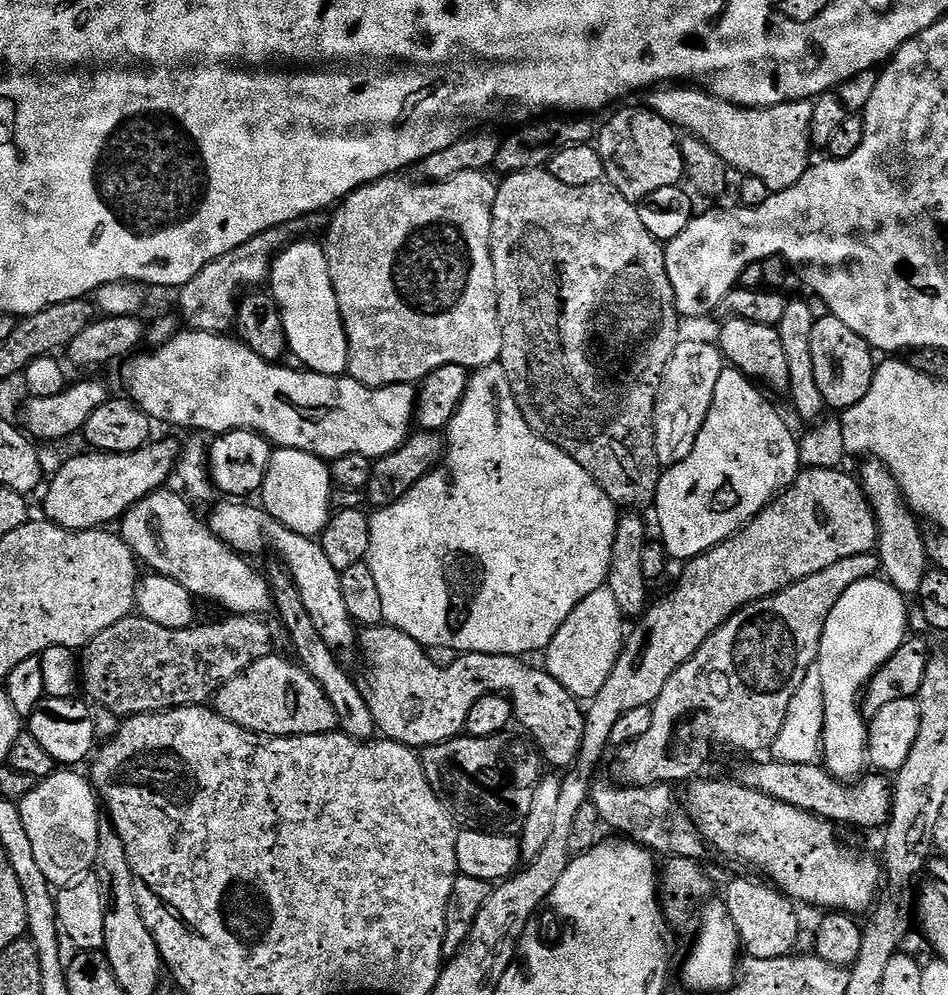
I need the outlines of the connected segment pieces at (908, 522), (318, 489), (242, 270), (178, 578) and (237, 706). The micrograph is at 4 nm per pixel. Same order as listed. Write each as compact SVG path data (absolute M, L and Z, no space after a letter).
M868 458L865 461L860 472L858 471L858 479L860 489L864 491L864 496L868 499L868 505L872 507L872 513L876 519L878 555L883 575L888 583L893 584L899 592L919 593L922 580L930 571L930 561L926 554L926 542L924 541L925 529L920 529L921 521L908 507L908 501L904 499L900 483L894 478L891 470L882 461L875 458Z
M276 448L266 470L264 484L258 493L264 511L274 517L277 524L286 526L303 536L319 537L334 511L334 481L331 467L320 457L294 450Z
M311 212L309 216L302 216L299 220L291 220L288 224L266 230L262 234L250 238L250 242L238 246L238 250L207 264L194 279L186 282L184 287L179 289L181 312L179 315L182 320L182 315L184 315L184 320L188 323L185 325L198 332L227 333L236 322L238 297L241 295L240 288L252 290L263 285L260 283L263 280L265 283L269 279L272 261L279 253L283 252L295 240L307 237L309 234L316 234L312 232L318 231L320 227L321 231L325 224L325 217L321 213Z
M168 491L151 492L146 499L129 508L119 521L119 535L130 546L137 561L155 575L169 576L193 598L201 596L221 604L225 613L258 617L268 614L264 612L271 613L273 597L265 573L255 572L245 557L221 542L211 527L192 513L193 505L179 491Z
M279 654L258 658L258 662L254 662L245 672L223 684L216 691L214 710L226 718L226 722L234 722L234 726L242 726L247 732L256 732L260 736L313 736L334 732L338 728L334 706L322 686L295 659L287 660Z

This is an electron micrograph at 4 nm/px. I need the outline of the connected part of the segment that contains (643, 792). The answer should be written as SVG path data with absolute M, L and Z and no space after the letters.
M593 783L590 803L598 810L605 829L614 831L634 844L640 844L660 858L690 858L699 861L706 852L704 839L688 816L688 809L676 788L667 784L655 784L645 788L630 788L619 783Z

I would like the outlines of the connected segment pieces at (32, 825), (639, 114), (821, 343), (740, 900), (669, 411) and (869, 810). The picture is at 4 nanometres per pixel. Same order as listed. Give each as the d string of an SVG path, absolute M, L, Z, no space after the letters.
M79 771L53 772L19 801L26 834L30 834L30 842L34 845L34 858L53 886L73 883L91 873L98 854L98 834L102 823L98 793L87 775L79 776L76 772Z
M647 106L613 111L598 132L598 147L607 183L613 184L633 202L645 200L654 190L677 186L686 176L686 161L678 130L666 118L654 114Z
M831 314L821 315L810 338L810 354L814 354L814 376L818 378L818 390L822 390L822 398L829 409L843 410L866 398L876 373L872 360L874 352L861 336L846 326L846 322L838 322L838 318Z
M732 880L728 884L728 893L722 896L729 910L729 916L737 928L743 951L753 960L769 960L779 956L789 955L796 944L796 939L800 936L800 920L796 917L793 901L785 896L779 888L771 883L763 882L759 884L756 880Z
M681 339L666 366L660 383L660 393L656 396L656 449L661 465L671 466L682 462L688 457L690 450L694 450L694 442L702 430L702 422L706 422L706 414L710 414L712 409L714 386L718 386L718 378L725 367L724 355L715 343L707 344L704 340Z
M773 758L766 759L765 764L744 764L734 773L737 784L746 786L750 790L758 790L778 802L786 802L798 810L806 810L810 814L820 816L824 820L831 820L837 826L853 824L856 828L876 828L887 825L888 817L892 811L892 792L883 775L871 774L857 779L855 782L845 782L832 775L827 768L819 763L795 764L794 762L778 761Z

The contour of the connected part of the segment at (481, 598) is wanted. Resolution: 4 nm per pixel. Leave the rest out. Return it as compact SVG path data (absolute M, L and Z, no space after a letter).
M499 362L495 364L487 364L484 368L477 368L469 375L468 389L462 398L462 402L458 406L458 410L454 414L454 418L448 423L446 429L446 451L443 460L436 465L433 472L429 472L424 476L413 488L408 491L402 498L398 498L398 502L394 502L385 508L377 508L370 516L370 550L368 551L367 563L370 566L370 574L374 574L374 582L378 585L378 590L382 597L382 614L384 615L384 623L389 628L397 628L406 634L410 634L410 638L414 638L417 642L424 645L425 648L430 646L450 646L451 649L460 652L481 652L482 654L502 654L503 656L527 657L527 652L543 653L551 644L551 640L558 634L559 628L566 618L570 617L571 612L584 598L594 593L594 590L605 587L608 583L608 571L610 570L610 558L614 550L614 534L616 533L616 522L618 519L618 505L604 493L598 486L598 482L589 472L582 466L578 466L578 462L574 462L574 458L567 456L565 452L558 446L554 446L549 440L544 440L536 431L526 422L526 418L522 418L522 410L518 406L518 402L512 393L510 382L506 378L506 370Z

